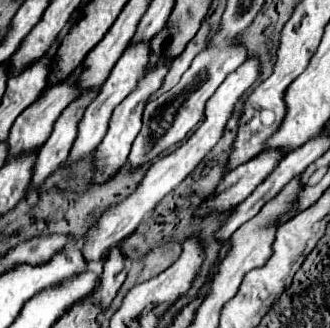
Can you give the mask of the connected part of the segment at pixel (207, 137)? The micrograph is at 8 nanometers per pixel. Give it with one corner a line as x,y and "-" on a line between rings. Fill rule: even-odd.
248,59
244,61
234,73
230,73
226,77
226,81
220,85
220,89
212,95
212,99
206,103
206,115
204,115
204,121
202,125
196,129
196,133
192,133
184,143
180,143
174,151
170,151
166,157
160,157
158,161
154,161
150,165
150,169
146,171
140,187
122,203
118,203
116,207
108,209
96,223
94,223
94,229
88,233
88,239
84,241
84,249
82,249
82,255
86,257
88,263
98,263
100,257
116,243
120,241
122,237
126,237
128,233
132,233
138,223
144,219
146,213
150,213
154,209
154,205
164,197
168,195
178,183
184,181
184,177
206,157
206,153
218,143
218,139
222,137
224,133
224,125
232,113
232,107
236,105
236,101
242,97
242,93
256,81
258,77
258,61
256,59

